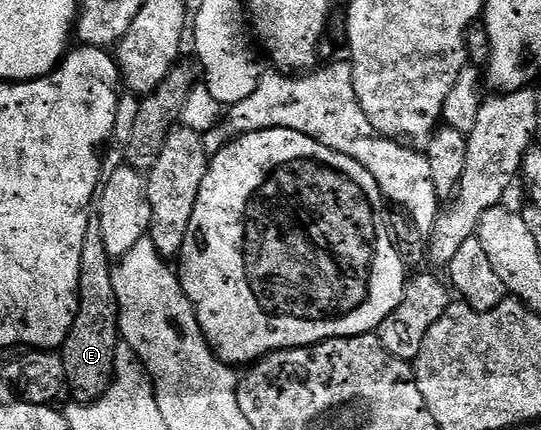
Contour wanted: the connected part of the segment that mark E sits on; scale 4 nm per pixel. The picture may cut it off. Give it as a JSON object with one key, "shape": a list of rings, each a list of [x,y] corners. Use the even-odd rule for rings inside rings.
{"shape":[[[99,226],[89,227],[86,242],[82,246],[80,305],[76,311],[74,326],[62,345],[66,366],[66,388],[80,400],[99,401],[116,375],[116,346],[121,343],[122,337],[120,303],[112,281],[113,271],[114,260],[108,255],[102,242],[102,230]]]}

